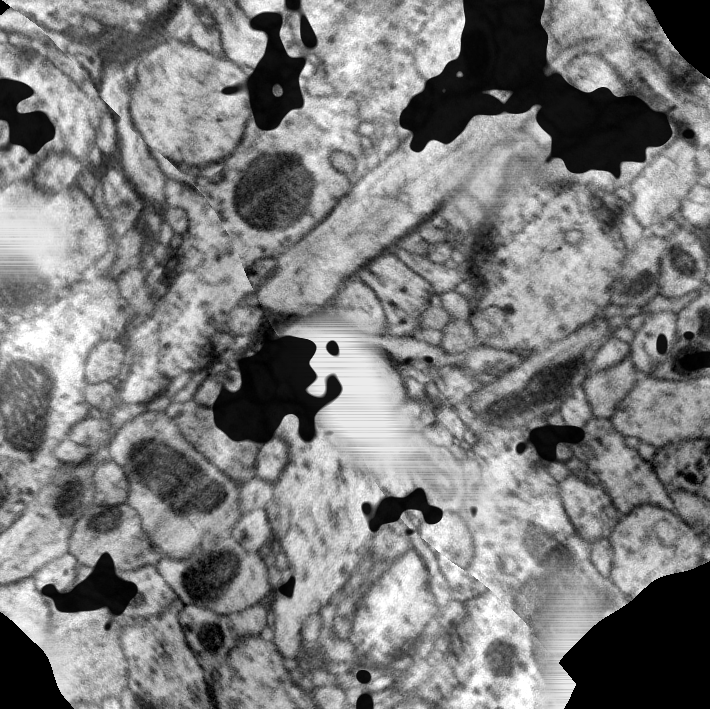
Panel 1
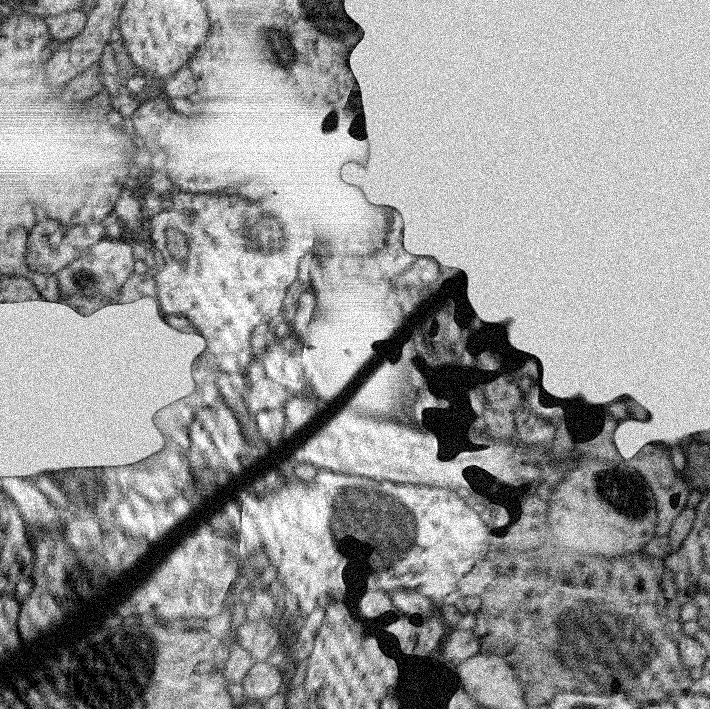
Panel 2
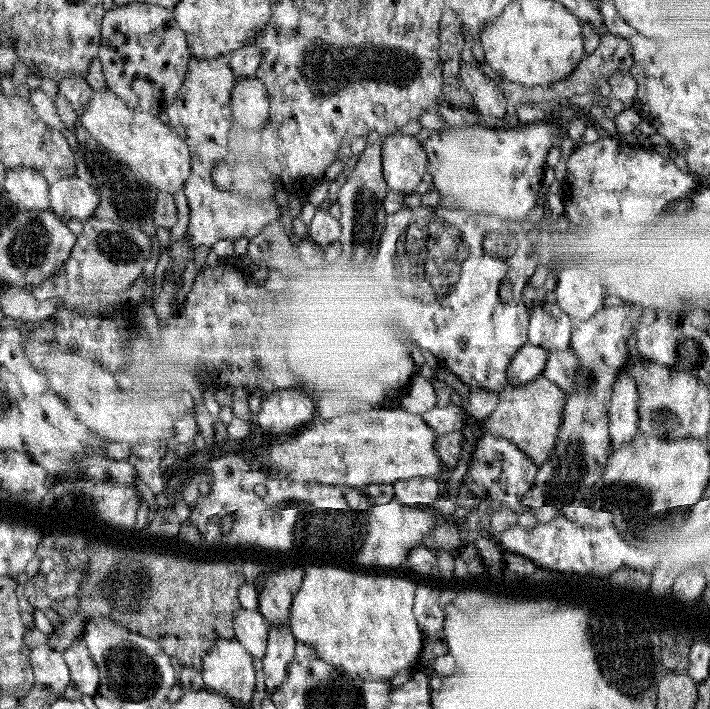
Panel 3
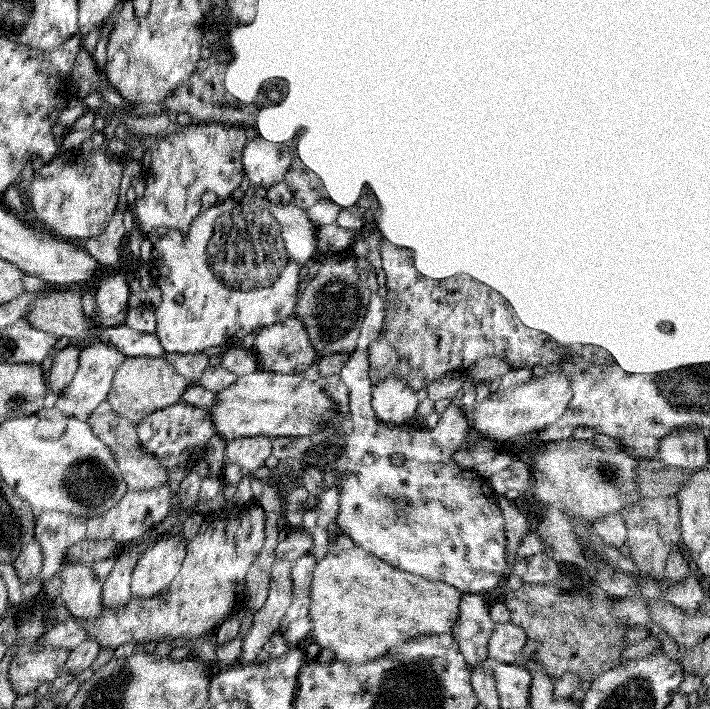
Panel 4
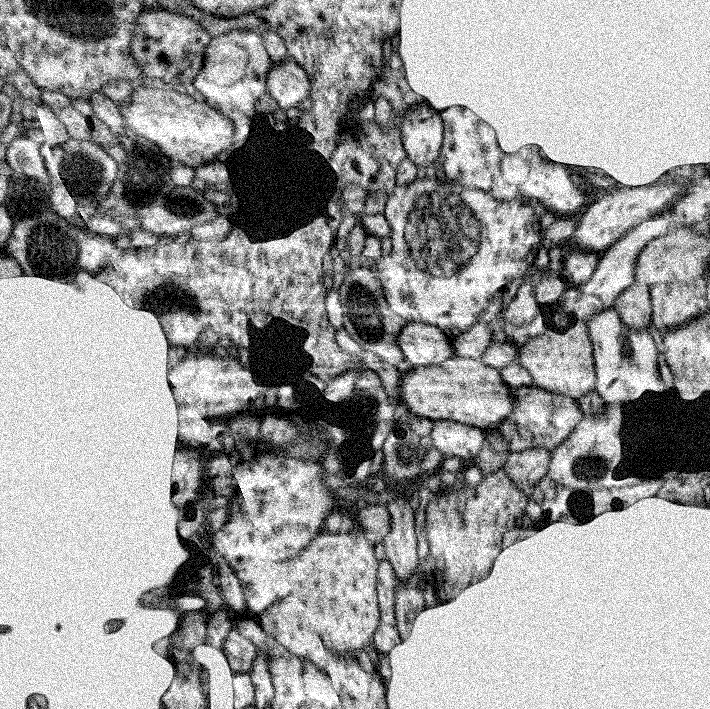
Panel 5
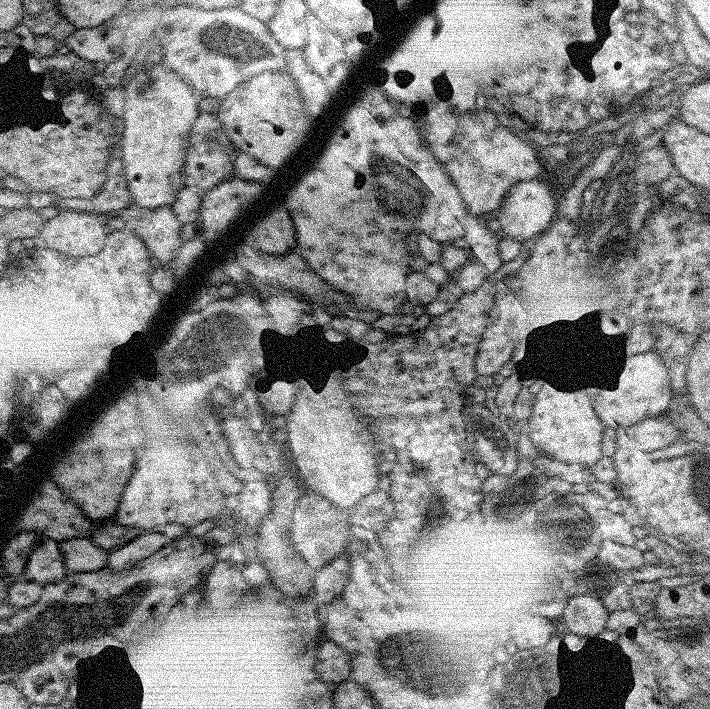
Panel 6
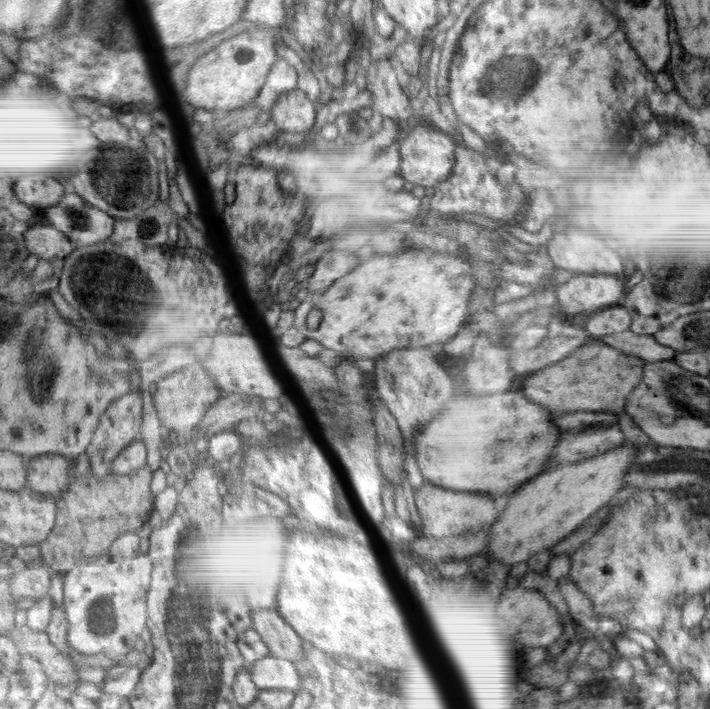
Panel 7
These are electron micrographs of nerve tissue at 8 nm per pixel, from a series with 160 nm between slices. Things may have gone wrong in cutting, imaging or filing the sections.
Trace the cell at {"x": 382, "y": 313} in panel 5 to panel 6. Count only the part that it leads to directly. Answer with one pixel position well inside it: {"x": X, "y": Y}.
{"x": 291, "y": 271}

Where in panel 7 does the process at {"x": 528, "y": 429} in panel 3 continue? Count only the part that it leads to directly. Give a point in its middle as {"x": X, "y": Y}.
{"x": 595, "y": 379}

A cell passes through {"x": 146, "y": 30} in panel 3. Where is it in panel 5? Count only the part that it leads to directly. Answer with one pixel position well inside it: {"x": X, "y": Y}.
{"x": 170, "y": 45}

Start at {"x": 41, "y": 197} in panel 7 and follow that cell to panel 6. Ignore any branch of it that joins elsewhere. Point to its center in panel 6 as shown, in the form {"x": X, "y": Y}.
{"x": 586, "y": 615}

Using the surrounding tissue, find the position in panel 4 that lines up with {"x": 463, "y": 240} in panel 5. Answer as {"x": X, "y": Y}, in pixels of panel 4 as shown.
{"x": 225, "y": 256}

